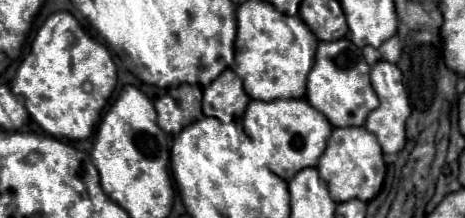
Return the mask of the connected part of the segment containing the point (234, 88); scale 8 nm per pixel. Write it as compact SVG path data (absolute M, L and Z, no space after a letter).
M225 70L203 92L203 102L211 104L213 108L219 108L235 118L243 116L249 100L251 98L245 94L243 82L239 80L239 76L235 76L233 70Z

